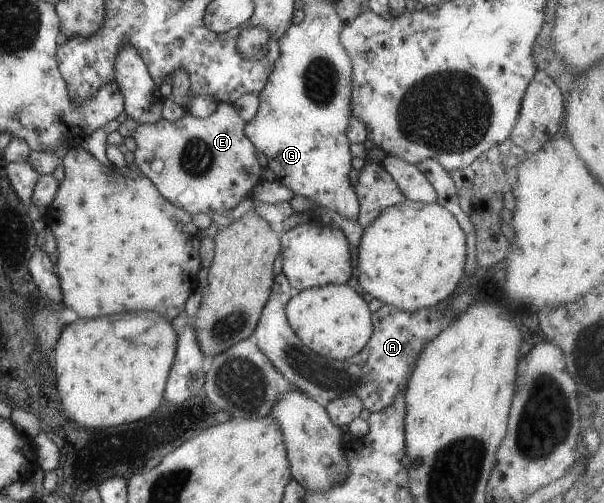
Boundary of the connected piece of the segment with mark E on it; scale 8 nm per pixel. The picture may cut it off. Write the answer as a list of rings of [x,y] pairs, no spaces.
[[[218,103],[216,110],[206,118],[194,117],[185,112],[182,118],[169,122],[160,118],[154,124],[138,124],[134,132],[136,148],[133,162],[137,169],[158,189],[158,192],[172,206],[184,210],[189,215],[198,212],[216,212],[227,219],[230,211],[244,199],[248,199],[253,186],[261,178],[261,167],[256,157],[257,150],[243,132],[243,122],[233,104]]]

